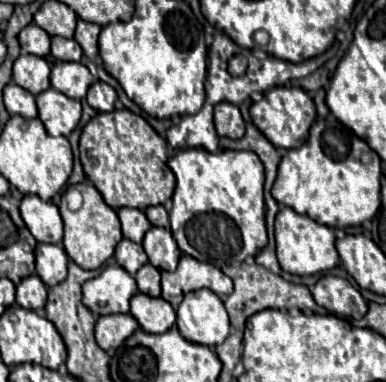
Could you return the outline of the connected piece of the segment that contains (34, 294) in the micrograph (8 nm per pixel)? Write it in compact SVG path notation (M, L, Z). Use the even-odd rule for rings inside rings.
M28 276L16 286L16 302L28 310L40 310L46 304L46 284L38 276Z

